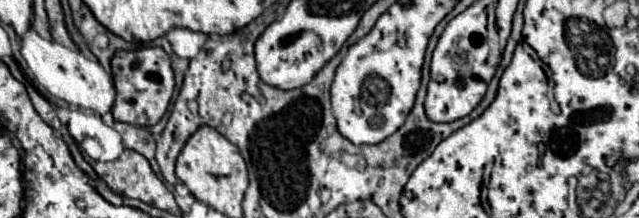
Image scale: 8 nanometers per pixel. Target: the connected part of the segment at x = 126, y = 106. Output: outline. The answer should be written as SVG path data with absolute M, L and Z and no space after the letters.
M139 48L131 52L117 52L111 60L113 80L115 80L115 106L111 114L117 122L127 122L133 126L155 126L169 108L175 80L173 68L167 52L163 48Z

